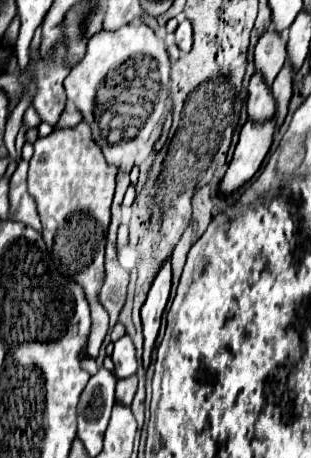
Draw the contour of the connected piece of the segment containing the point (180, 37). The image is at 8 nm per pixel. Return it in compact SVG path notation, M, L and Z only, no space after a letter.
M183 20L177 26L177 30L175 30L175 42L177 42L177 46L179 46L181 52L189 52L191 50L191 42L193 42L191 34L193 34L191 32L191 22L189 20Z

